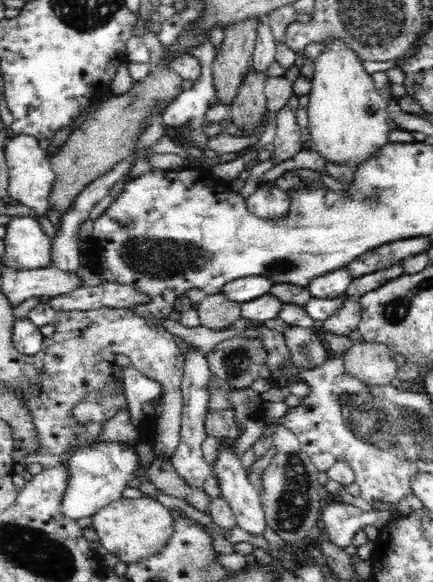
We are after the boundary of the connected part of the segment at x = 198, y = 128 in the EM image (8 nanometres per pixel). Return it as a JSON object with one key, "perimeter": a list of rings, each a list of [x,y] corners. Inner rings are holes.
{"perimeter":[[[200,31],[199,36],[201,36],[201,44],[199,46],[193,47],[189,54],[194,56],[200,62],[200,77],[193,82],[193,88],[190,88],[190,90],[184,90],[176,99],[172,101],[172,104],[167,106],[163,110],[161,116],[166,125],[175,127],[187,126],[189,128],[189,135],[193,138],[193,142],[195,142],[197,146],[202,145],[205,147],[207,144],[207,136],[204,134],[204,116],[206,116],[210,106],[213,105],[211,100],[216,97],[212,66],[217,56],[217,50],[210,43],[210,36],[200,33]]]}

